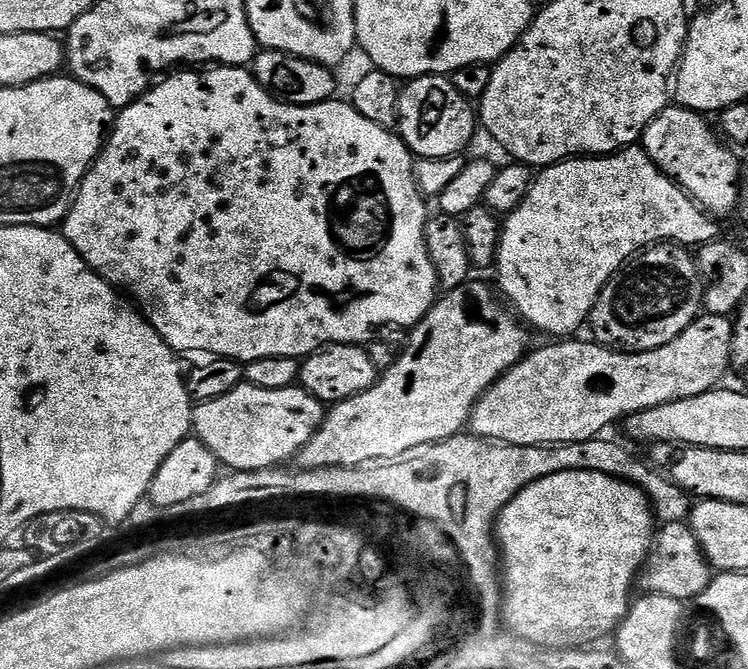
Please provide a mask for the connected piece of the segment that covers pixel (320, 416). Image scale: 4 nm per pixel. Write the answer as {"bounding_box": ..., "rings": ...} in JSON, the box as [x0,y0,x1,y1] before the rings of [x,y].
{"bounding_box":[192,382,326,472],"rings":[[[241,382],[234,390],[213,400],[195,405],[192,426],[195,439],[201,440],[214,453],[225,469],[253,472],[275,468],[295,457],[320,429],[326,415],[325,405],[318,398],[293,386],[282,390],[262,390]]]}

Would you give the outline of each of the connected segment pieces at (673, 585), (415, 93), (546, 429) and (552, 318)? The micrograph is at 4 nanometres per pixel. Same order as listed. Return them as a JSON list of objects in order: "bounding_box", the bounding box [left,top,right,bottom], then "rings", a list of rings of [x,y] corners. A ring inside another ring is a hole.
[{"bounding_box":[638,522,714,602],"rings":[[[670,522],[659,525],[647,561],[638,577],[638,584],[648,594],[674,598],[681,602],[696,602],[706,586],[710,586],[713,575],[714,569],[704,557],[698,538],[692,533],[691,523]]]},{"bounding_box":[398,76,478,160],"rings":[[[417,76],[403,85],[400,94],[398,135],[417,157],[429,160],[459,156],[478,132],[478,112],[452,85],[448,76]],[[408,84],[408,85],[407,85]]]},{"bounding_box":[471,314,732,446],"rings":[[[701,314],[693,324],[686,326],[686,330],[682,330],[682,334],[678,334],[678,338],[674,338],[674,342],[666,342],[666,346],[658,346],[658,350],[649,352],[622,352],[595,342],[583,344],[576,340],[580,338],[548,342],[552,344],[537,352],[529,351],[524,359],[499,376],[481,394],[479,402],[472,407],[471,431],[483,440],[514,446],[595,440],[603,433],[600,432],[603,428],[619,425],[630,414],[713,391],[723,381],[720,379],[730,372],[731,337],[732,320],[729,317]]]},{"bounding_box":[494,147,721,338],"rings":[[[643,147],[625,148],[611,156],[563,160],[543,169],[533,179],[522,206],[507,213],[500,230],[494,273],[502,296],[504,291],[503,299],[529,329],[549,332],[552,338],[568,338],[579,333],[576,331],[583,324],[585,327],[601,290],[629,260],[661,242],[681,246],[711,244],[721,235],[716,224],[719,223],[649,158]]]}]

